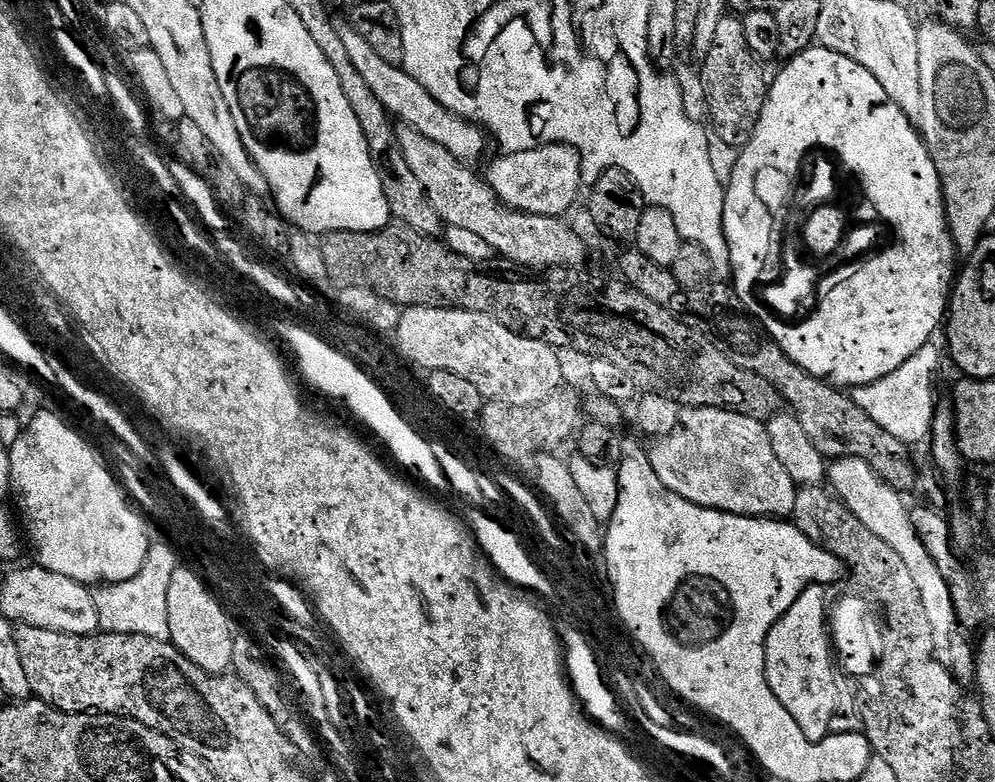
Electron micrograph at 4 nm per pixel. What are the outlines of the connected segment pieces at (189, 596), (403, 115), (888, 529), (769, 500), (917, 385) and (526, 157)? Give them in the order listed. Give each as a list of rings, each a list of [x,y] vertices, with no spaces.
[[[185,566],[177,568],[170,580],[170,643],[176,647],[194,666],[207,672],[224,674],[231,669],[234,658],[234,638],[237,633],[232,629],[224,608],[208,593],[209,585],[197,573],[192,573]]]
[[[341,23],[339,29],[342,43],[350,53],[350,62],[354,62],[358,74],[366,78],[378,102],[382,102],[382,106],[386,106],[391,116],[401,125],[418,130],[418,134],[438,142],[438,146],[446,146],[454,158],[465,162],[478,159],[487,150],[488,144],[490,148],[489,137],[480,125],[471,124],[469,120],[463,120],[461,116],[446,110],[446,106],[439,104],[426,90],[426,86],[422,86],[422,82],[414,82],[414,78],[410,78],[410,74],[401,65],[382,62],[382,58],[378,58],[377,52],[368,45],[366,38],[362,38],[362,34],[356,32],[351,23]]]
[[[849,456],[833,460],[827,465],[826,480],[829,485],[832,483],[831,491],[847,506],[850,514],[854,514],[854,518],[858,518],[858,522],[862,522],[870,534],[878,534],[878,538],[882,538],[882,542],[886,542],[886,546],[890,546],[890,550],[902,558],[914,583],[918,585],[922,607],[928,615],[936,660],[942,662],[942,666],[946,666],[946,670],[950,670],[952,677],[960,684],[971,685],[976,679],[973,641],[968,641],[964,633],[965,625],[958,618],[954,598],[950,594],[950,586],[946,586],[946,578],[942,578],[942,570],[938,570],[934,558],[926,554],[926,546],[922,546],[922,538],[918,538],[918,530],[914,530],[909,505],[904,505],[905,497],[894,491],[870,466],[866,466],[866,462]]]
[[[690,408],[681,411],[680,427],[653,444],[656,445],[652,448],[650,470],[658,474],[658,478],[662,478],[662,482],[674,494],[703,508],[716,508],[719,512],[729,512],[735,516],[791,517],[798,486],[774,455],[770,434],[761,421],[737,412],[727,412],[724,408]]]
[[[933,342],[922,346],[922,350],[918,350],[918,354],[914,354],[914,358],[910,358],[906,362],[902,362],[902,366],[898,366],[898,370],[894,370],[894,374],[886,374],[886,378],[878,378],[878,382],[870,382],[863,384],[860,388],[851,389],[850,395],[855,404],[860,407],[866,414],[870,414],[870,418],[874,418],[874,422],[878,422],[878,426],[882,426],[882,430],[886,430],[886,434],[894,434],[894,438],[898,438],[903,444],[915,446],[929,439],[932,430],[932,419],[938,407],[938,400],[932,397],[932,379],[936,376],[936,371],[940,368],[940,352],[942,356],[942,348],[939,343]]]
[[[544,144],[534,150],[505,153],[491,164],[484,177],[508,208],[543,216],[566,215],[584,184],[580,155],[568,145]]]

